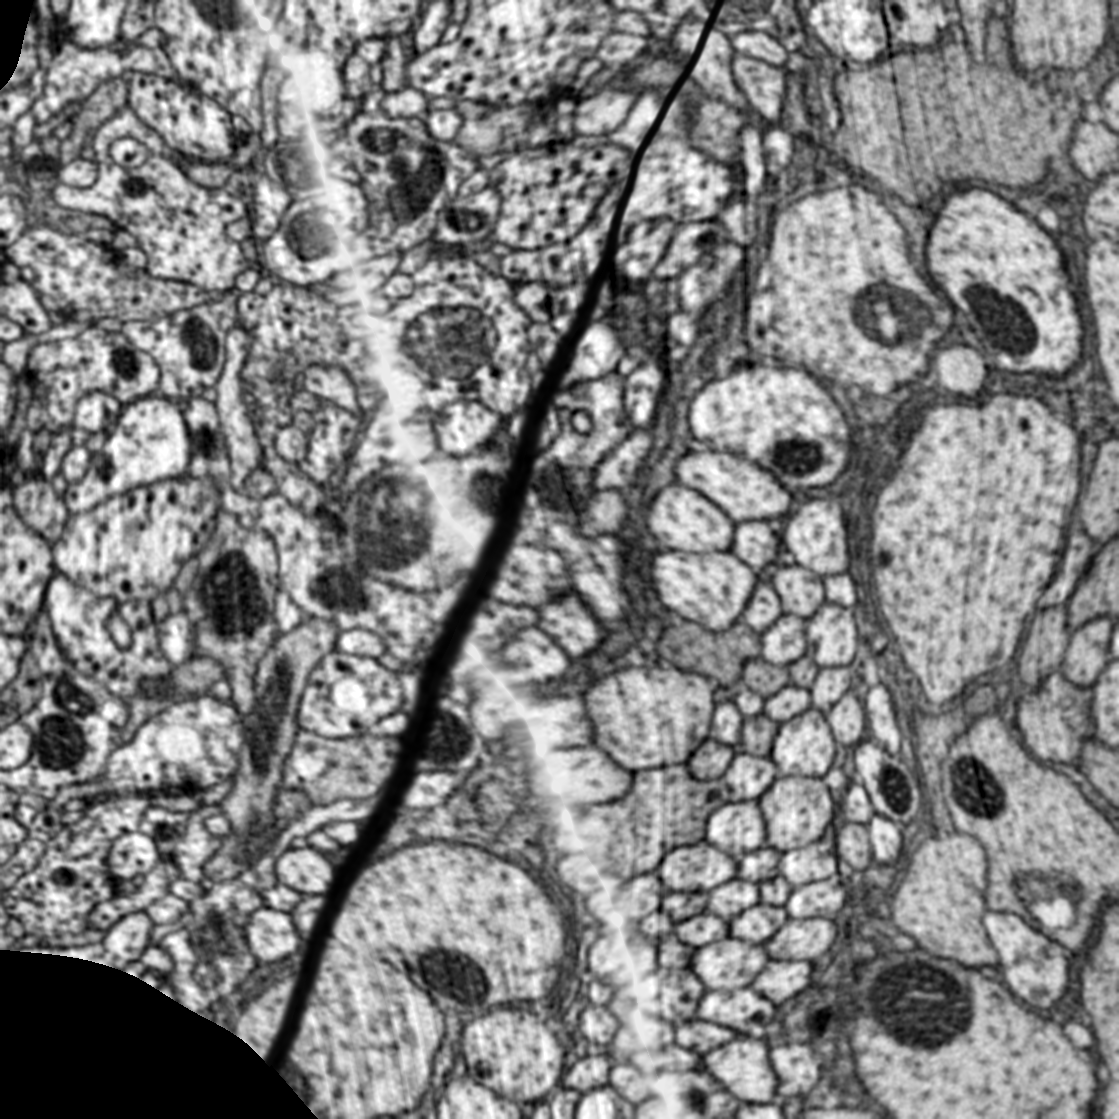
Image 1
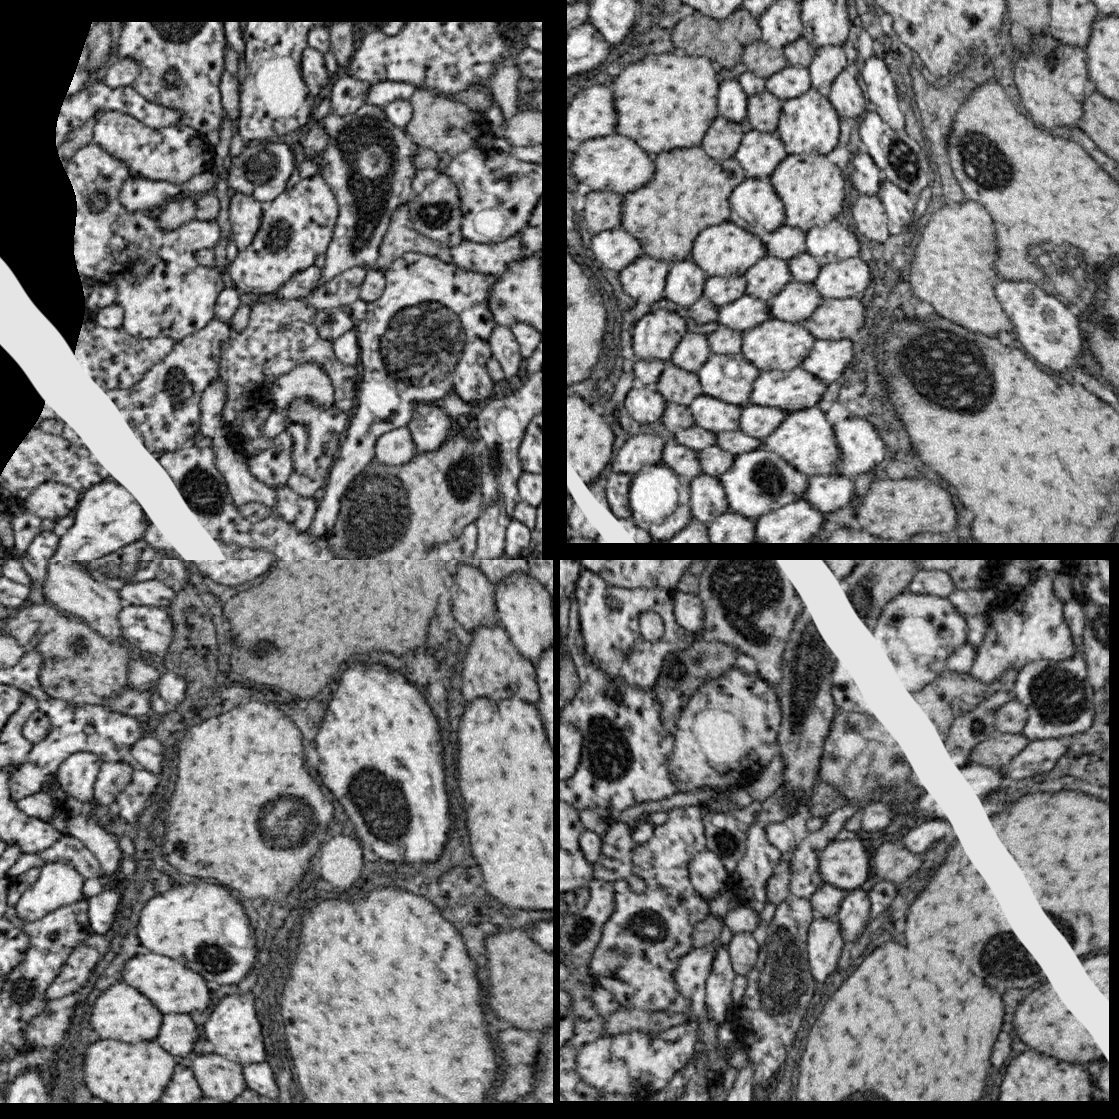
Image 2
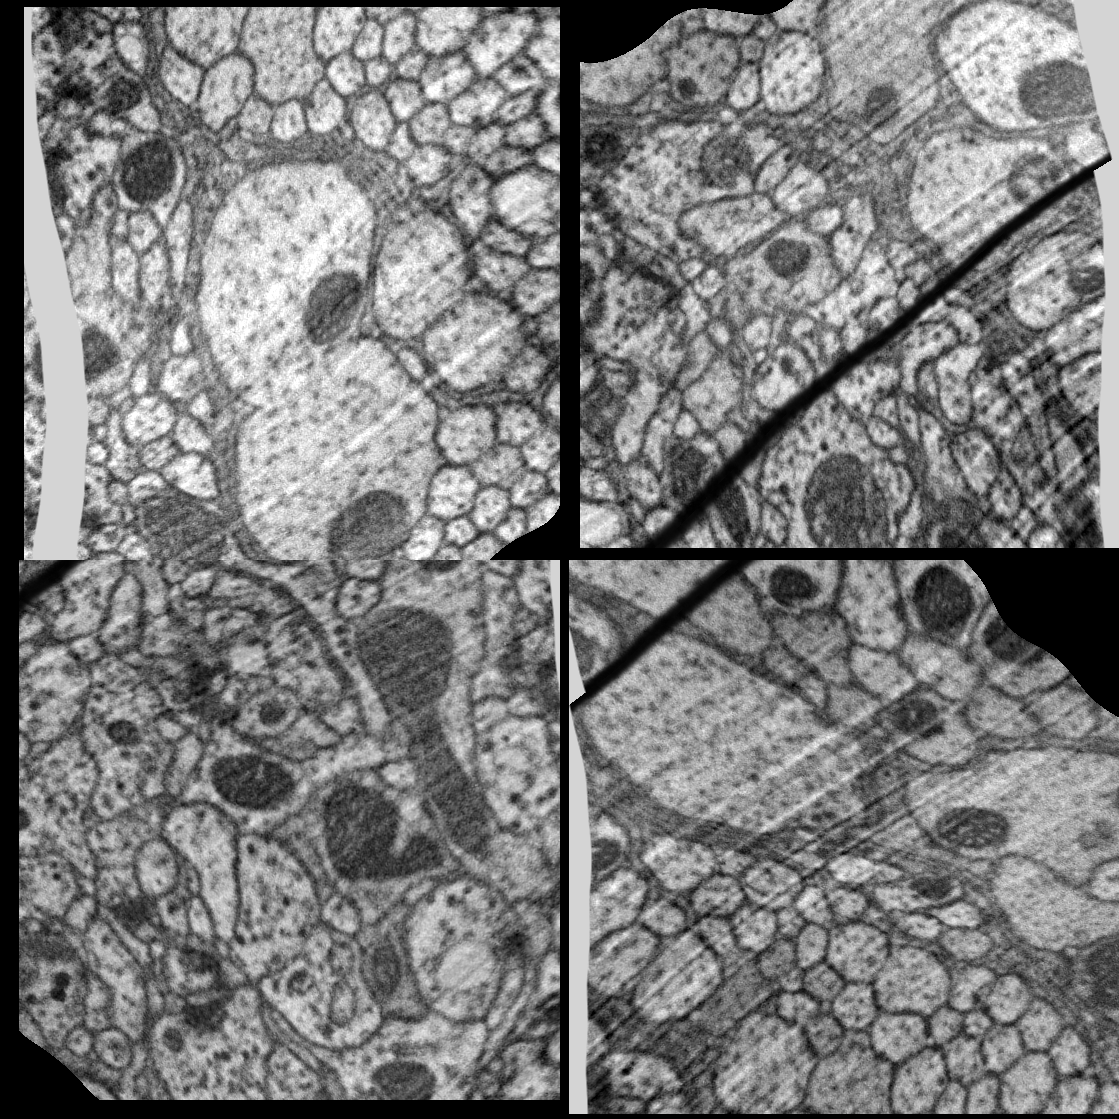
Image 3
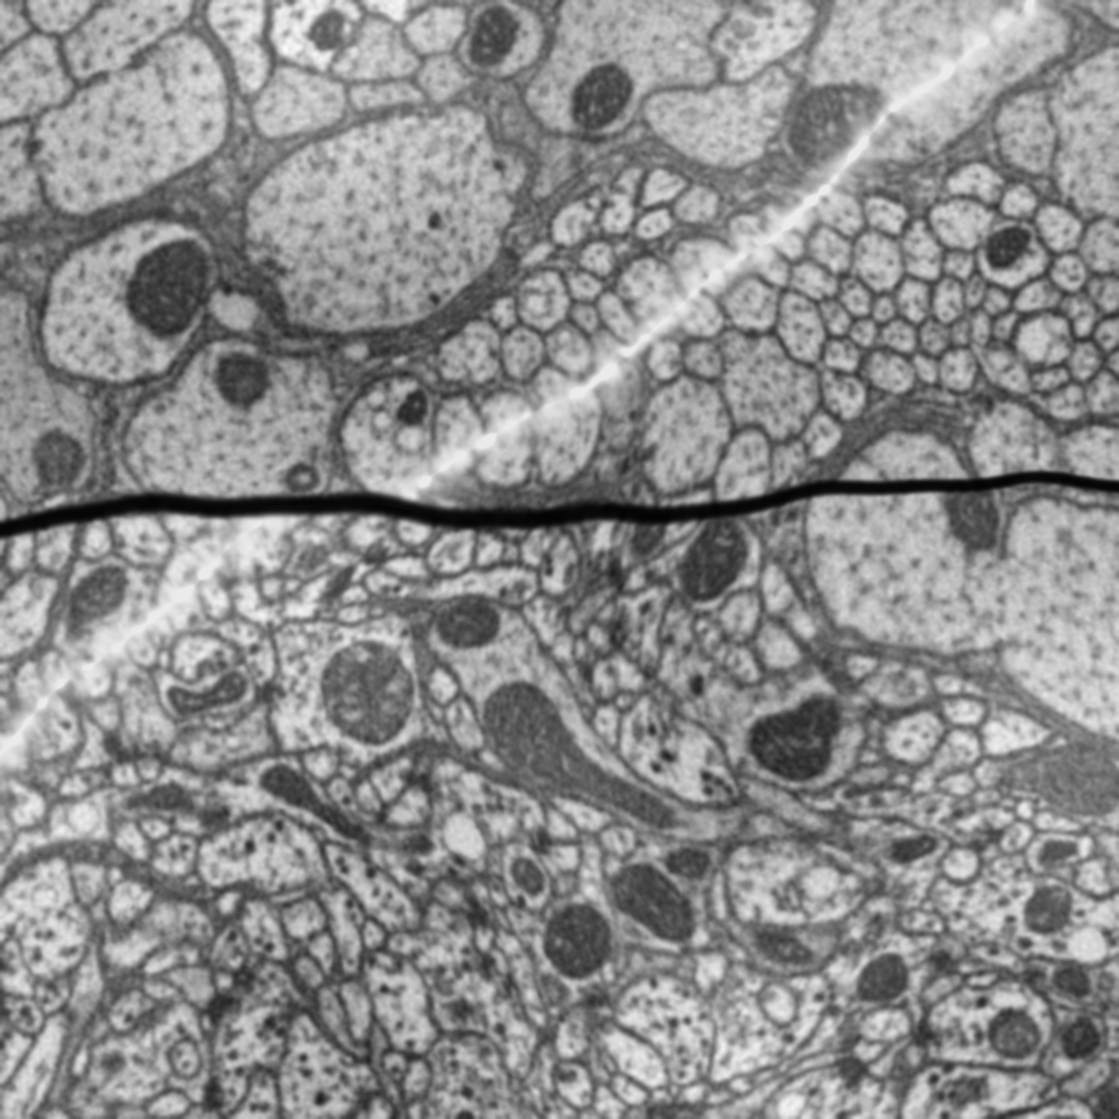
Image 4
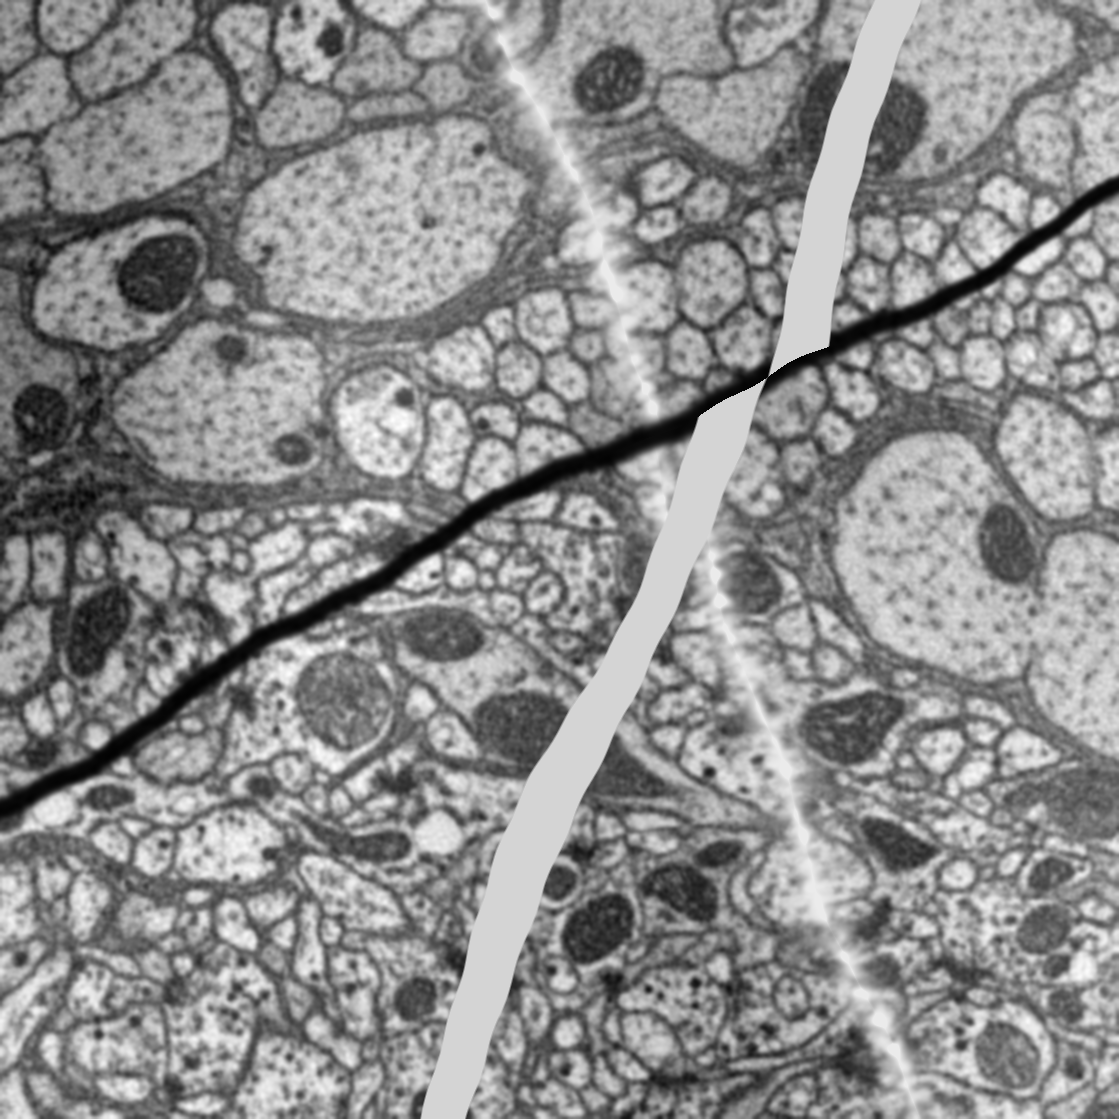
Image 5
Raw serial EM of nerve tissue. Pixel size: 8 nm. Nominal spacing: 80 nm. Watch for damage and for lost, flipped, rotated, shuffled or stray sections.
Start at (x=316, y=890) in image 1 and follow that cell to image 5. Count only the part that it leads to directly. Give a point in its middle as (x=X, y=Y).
(x=938, y=749)

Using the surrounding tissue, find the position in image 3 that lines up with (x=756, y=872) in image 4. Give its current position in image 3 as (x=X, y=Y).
(x=451, y=908)

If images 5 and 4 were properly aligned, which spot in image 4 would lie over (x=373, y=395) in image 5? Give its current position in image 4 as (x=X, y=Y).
(x=387, y=415)

